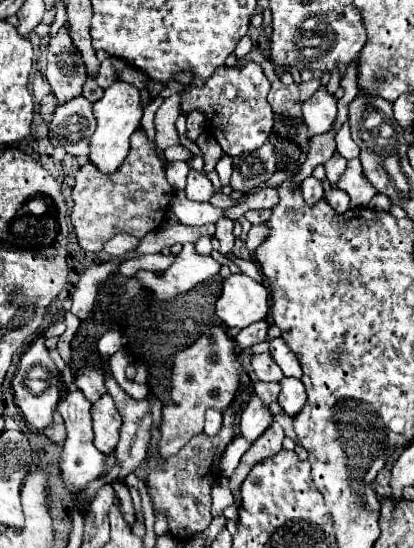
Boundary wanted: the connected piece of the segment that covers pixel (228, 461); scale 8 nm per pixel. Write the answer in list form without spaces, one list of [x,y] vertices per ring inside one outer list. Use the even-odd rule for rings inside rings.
[[[235,436],[233,442],[225,448],[223,452],[223,458],[221,458],[221,474],[223,476],[231,476],[233,470],[239,466],[239,460],[241,456],[249,450],[251,442],[245,438],[245,436]]]

